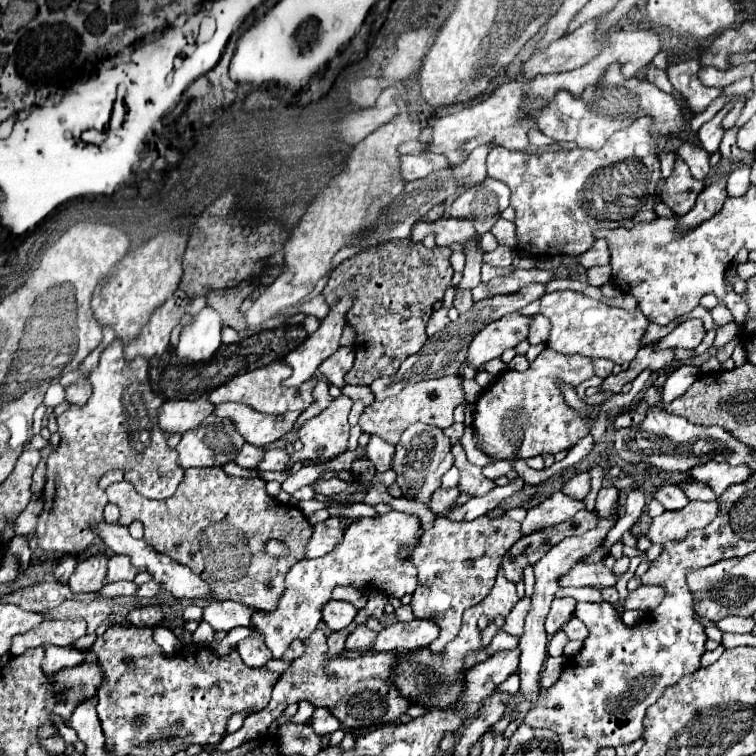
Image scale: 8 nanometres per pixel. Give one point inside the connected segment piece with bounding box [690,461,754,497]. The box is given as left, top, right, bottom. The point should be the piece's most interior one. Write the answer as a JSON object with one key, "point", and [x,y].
{"point":[719,476]}

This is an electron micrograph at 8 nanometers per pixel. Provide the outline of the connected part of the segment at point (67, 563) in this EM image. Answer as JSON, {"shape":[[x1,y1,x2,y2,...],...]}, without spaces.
{"shape":[[62,557,62,559,60,559,60,565,58,565,58,569,56,569,56,579,62,581,62,583,66,583,68,577,72,575,76,563,78,563,78,561,76,561,74,557]]}

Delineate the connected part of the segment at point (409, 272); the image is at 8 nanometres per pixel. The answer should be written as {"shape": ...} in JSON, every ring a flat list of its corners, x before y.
{"shape":[[394,239,360,251,332,271,322,291,326,303,336,305,338,297,354,297,346,321,356,331,356,361,346,373,346,383,370,385,378,377,392,377,406,357,424,347,428,341,426,323,434,311,432,305,440,301,452,285,454,269,450,265,450,255,452,249,426,249,422,243,414,243,412,239]]}

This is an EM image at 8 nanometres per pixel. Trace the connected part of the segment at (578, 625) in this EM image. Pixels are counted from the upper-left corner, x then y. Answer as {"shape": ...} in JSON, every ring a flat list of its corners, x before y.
{"shape":[[572,617,572,619,562,627,562,631,564,631,570,639,578,639,578,641,584,641,584,639,588,637,586,625,584,625,580,619,576,619,576,617]]}

